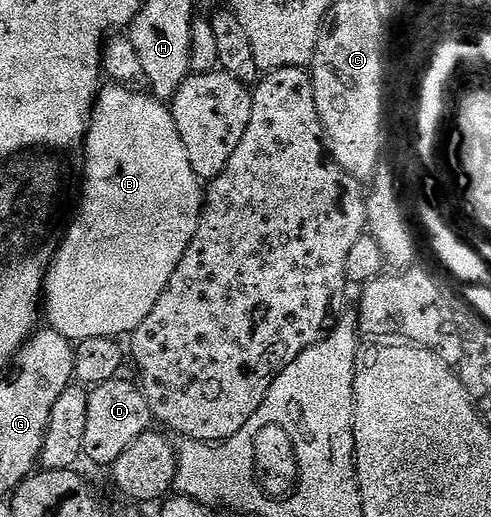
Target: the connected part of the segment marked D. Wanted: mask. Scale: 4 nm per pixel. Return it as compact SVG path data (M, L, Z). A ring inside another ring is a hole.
M116 379L96 385L87 395L83 457L95 465L109 467L117 459L121 459L121 455L125 455L125 451L133 447L135 440L153 425L151 408L142 388L134 380L123 380Z

